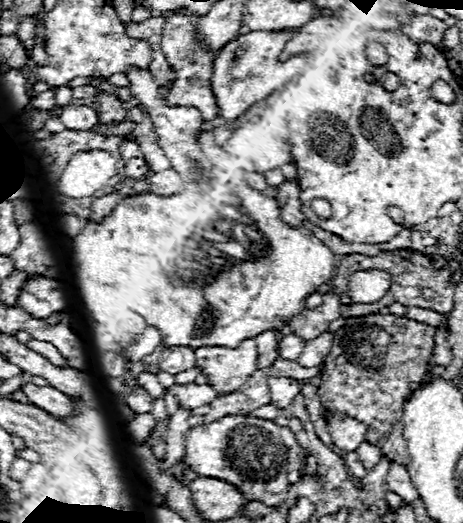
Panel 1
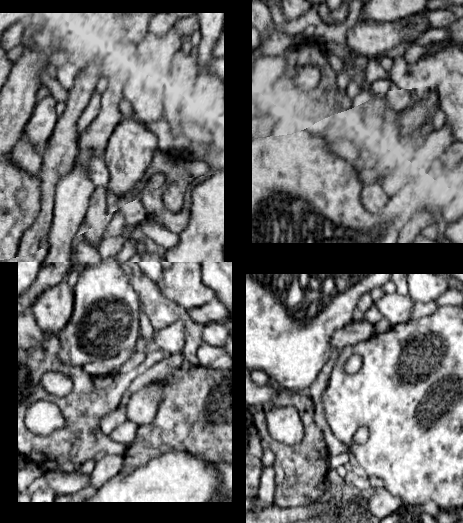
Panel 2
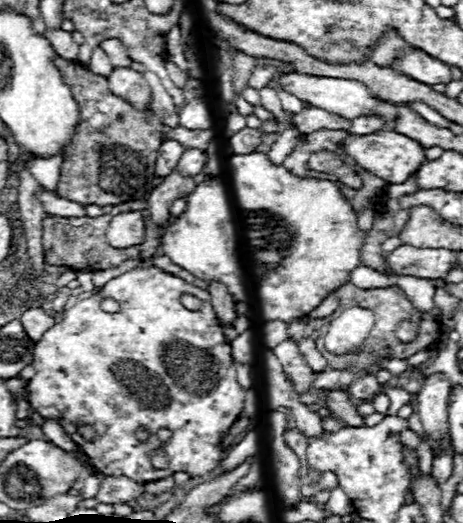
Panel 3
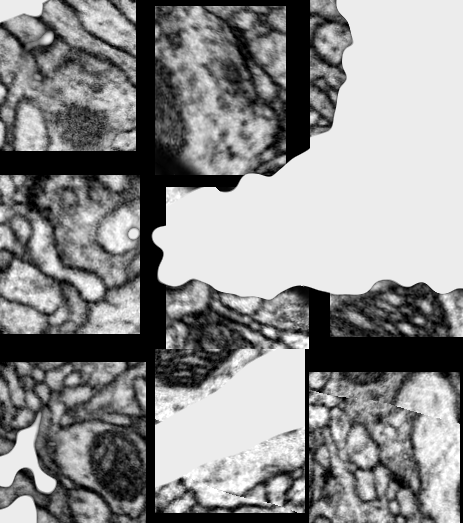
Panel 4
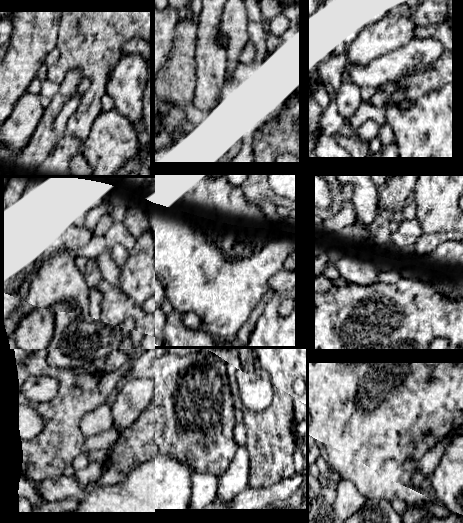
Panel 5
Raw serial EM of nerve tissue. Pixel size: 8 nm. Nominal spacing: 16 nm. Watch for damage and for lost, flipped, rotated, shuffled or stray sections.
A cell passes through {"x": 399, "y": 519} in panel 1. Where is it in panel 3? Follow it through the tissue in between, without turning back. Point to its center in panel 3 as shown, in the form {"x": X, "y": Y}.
{"x": 51, "y": 0}

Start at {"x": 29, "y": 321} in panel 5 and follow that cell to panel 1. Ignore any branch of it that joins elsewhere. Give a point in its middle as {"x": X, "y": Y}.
{"x": 218, "y": 500}

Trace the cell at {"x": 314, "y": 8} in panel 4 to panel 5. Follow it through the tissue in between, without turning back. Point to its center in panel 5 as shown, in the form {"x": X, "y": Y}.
{"x": 161, "y": 26}

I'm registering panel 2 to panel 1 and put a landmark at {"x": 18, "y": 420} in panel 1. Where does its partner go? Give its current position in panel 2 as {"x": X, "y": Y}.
{"x": 16, "y": 95}

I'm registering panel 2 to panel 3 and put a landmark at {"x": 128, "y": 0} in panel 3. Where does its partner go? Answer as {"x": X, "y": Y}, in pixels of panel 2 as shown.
{"x": 60, "y": 412}

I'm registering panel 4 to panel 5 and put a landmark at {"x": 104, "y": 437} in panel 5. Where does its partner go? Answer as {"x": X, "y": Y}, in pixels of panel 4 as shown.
{"x": 379, "y": 479}

